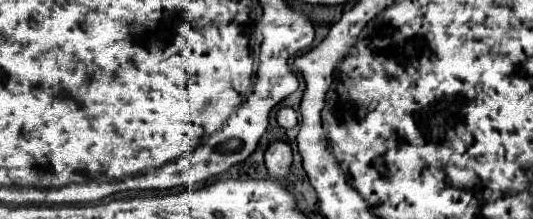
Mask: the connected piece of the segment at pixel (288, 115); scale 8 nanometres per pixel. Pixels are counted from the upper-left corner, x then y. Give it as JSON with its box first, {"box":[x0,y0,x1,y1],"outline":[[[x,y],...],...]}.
{"box":[277,106,297,128],"outline":[[[289,106],[279,108],[279,110],[277,110],[277,122],[279,122],[279,126],[283,126],[283,128],[293,128],[293,126],[297,124],[297,114],[295,114],[295,110],[289,108]]]}

